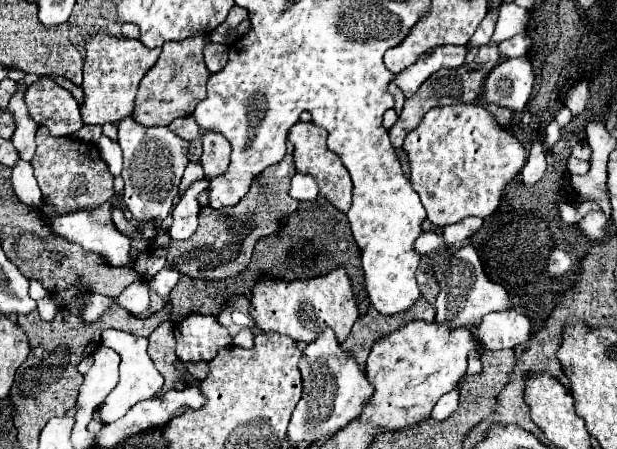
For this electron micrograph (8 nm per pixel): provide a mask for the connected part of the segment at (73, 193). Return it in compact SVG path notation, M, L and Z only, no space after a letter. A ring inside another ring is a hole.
M47 127L37 129L37 151L31 159L35 179L43 191L43 201L51 201L59 211L91 209L109 201L113 191L113 175L107 171L107 163L99 157L95 143L81 143L77 139L53 137Z

